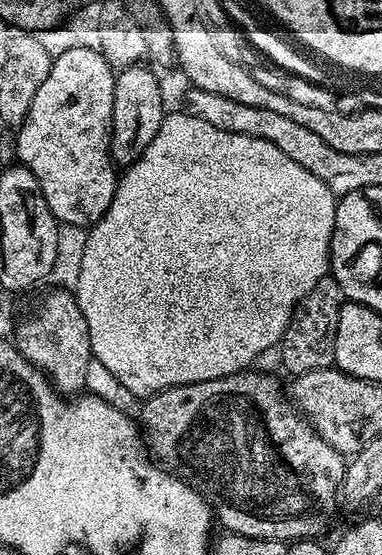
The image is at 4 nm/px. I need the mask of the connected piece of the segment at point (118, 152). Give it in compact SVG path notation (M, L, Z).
M144 63L132 64L116 73L113 133L109 143L109 154L117 166L131 165L140 158L143 150L151 146L151 138L159 134L159 126L167 115L167 108L164 108L165 100L161 97L161 84L157 81L158 73L152 67L145 67Z

